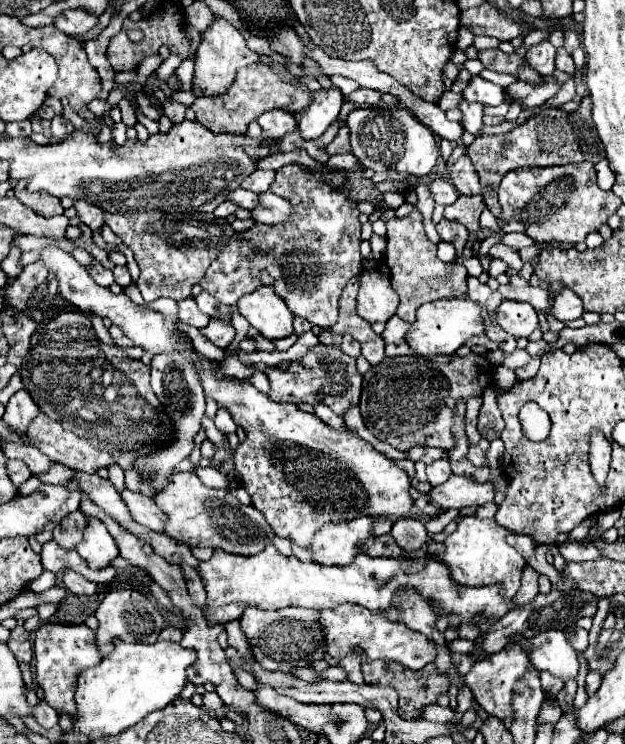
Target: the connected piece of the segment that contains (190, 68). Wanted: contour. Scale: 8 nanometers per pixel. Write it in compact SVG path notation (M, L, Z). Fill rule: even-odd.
M186 59L180 67L178 67L178 77L182 81L182 91L190 91L190 81L194 75L194 59Z

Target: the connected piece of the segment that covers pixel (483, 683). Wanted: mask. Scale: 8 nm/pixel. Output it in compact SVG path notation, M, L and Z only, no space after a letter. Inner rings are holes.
M508 643L502 651L478 661L472 667L472 671L464 677L464 681L472 689L476 703L480 703L480 707L488 711L488 715L498 719L512 717L512 687L518 681L518 677L526 671L526 665L528 665L528 657L524 655L524 651L516 647L516 643Z

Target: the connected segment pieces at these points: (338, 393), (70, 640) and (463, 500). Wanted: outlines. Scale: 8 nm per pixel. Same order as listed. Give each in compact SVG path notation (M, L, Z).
M312 347L304 355L304 359L290 361L290 367L286 371L280 367L268 367L266 377L270 381L268 397L276 403L324 403L336 415L344 415L348 407L356 405L360 399L362 375L356 369L356 359L342 353L338 347Z
M42 623L40 629L36 629L34 639L34 665L36 665L36 683L44 689L44 699L54 709L66 709L70 717L76 715L74 705L74 691L76 691L76 679L80 671L98 665L102 659L94 631L86 625L62 625L62 623Z
M452 475L446 483L432 487L430 491L430 505L434 505L440 511L464 509L470 505L484 505L490 501L494 501L492 483L474 483L458 475Z

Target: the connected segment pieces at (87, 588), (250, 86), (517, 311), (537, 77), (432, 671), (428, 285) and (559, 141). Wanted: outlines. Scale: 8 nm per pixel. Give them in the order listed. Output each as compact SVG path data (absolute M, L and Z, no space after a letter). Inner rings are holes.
M66 569L66 571L62 573L62 585L64 585L68 591L76 593L76 595L88 595L88 597L90 597L90 595L96 593L96 583L84 579L82 575L78 575L78 573L72 571L72 569Z
M252 63L238 71L238 77L232 83L232 87L228 89L228 93L216 97L216 99L196 97L196 101L192 103L190 109L196 113L196 121L214 133L244 135L248 129L248 123L254 121L258 115L272 111L272 109L286 109L290 113L300 113L308 107L310 99L312 99L312 93L304 85L286 83L270 67L266 67L262 63Z
M502 299L496 309L498 325L514 335L514 337L528 337L538 327L538 315L530 303L520 303L512 299Z
M486 49L486 51L480 51L480 61L484 63L484 67L496 73L512 73L516 79L528 81L532 85L542 83L542 75L536 69L532 69L516 52L507 54L502 53L500 49Z
M368 661L364 665L364 679L376 679L376 685L388 685L398 693L398 697L400 697L398 715L402 719L418 719L422 707L436 703L436 697L448 693L448 687L450 687L450 677L438 673L434 663L428 663L422 671L412 671L412 669L408 669L400 663L392 663L392 661Z
M412 211L410 215L402 217L402 219L392 219L388 221L388 249L384 253L384 263L390 269L392 275L392 289L398 293L400 297L400 305L398 305L398 317L404 321L414 321L416 319L416 309L422 303L428 301L436 301L440 297L458 297L462 293L466 293L466 279L468 273L462 265L454 263L442 263L436 257L436 243L432 243L426 233L424 233L424 225L422 225L422 215L418 211Z
M546 107L538 115L532 115L526 119L526 123L514 127L508 135L500 139L500 135L494 137L476 137L474 143L468 147L468 157L472 159L480 183L482 183L482 195L492 211L494 217L500 217L500 203L498 203L498 185L502 177L520 167L542 167L542 165L564 165L564 163L582 163L584 155L580 151L578 139L574 135L574 129L568 121L568 113L558 107Z

